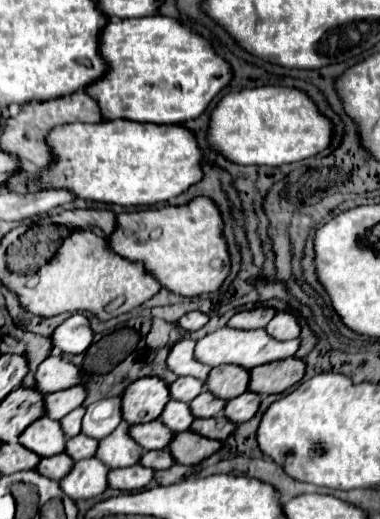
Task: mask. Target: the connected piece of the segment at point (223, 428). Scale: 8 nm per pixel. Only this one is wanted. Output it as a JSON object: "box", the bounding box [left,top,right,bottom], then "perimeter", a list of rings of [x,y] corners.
{"box":[190,414,236,440],"perimeter":[[[220,414],[214,416],[214,418],[206,418],[206,420],[194,420],[190,430],[198,436],[204,436],[204,438],[212,438],[212,440],[226,440],[232,430],[236,426],[226,422],[226,418],[222,418]]]}

